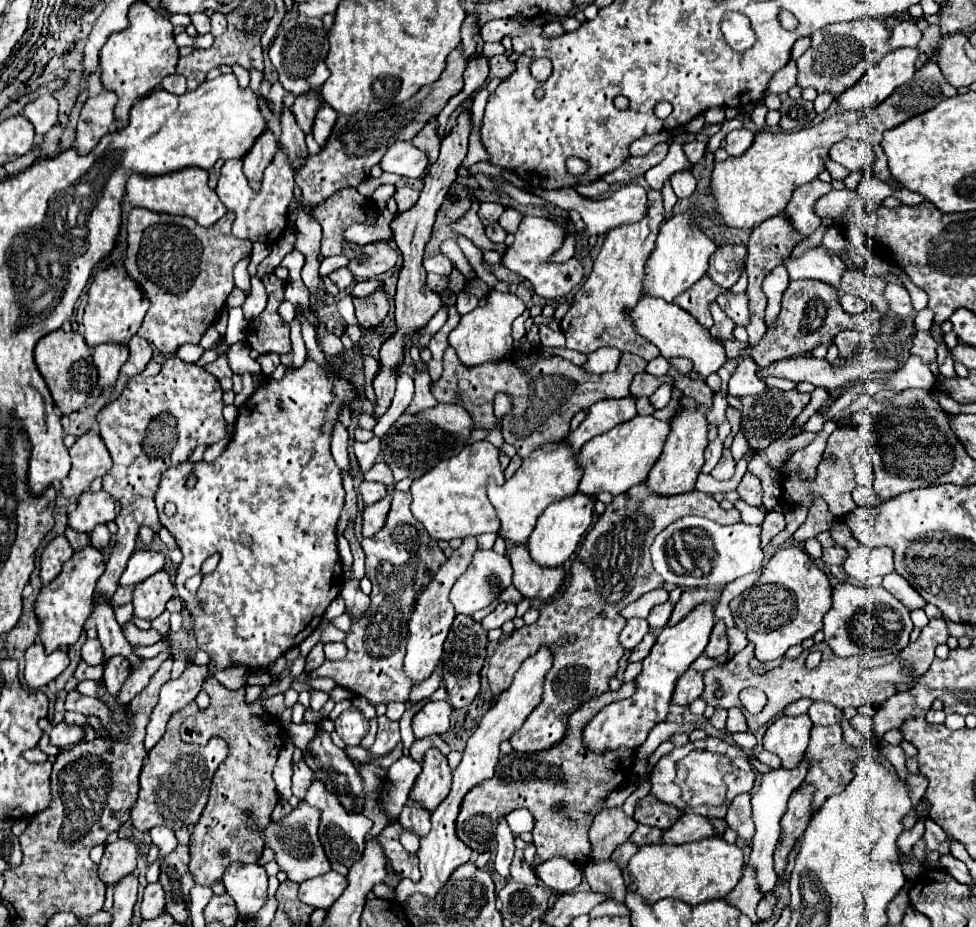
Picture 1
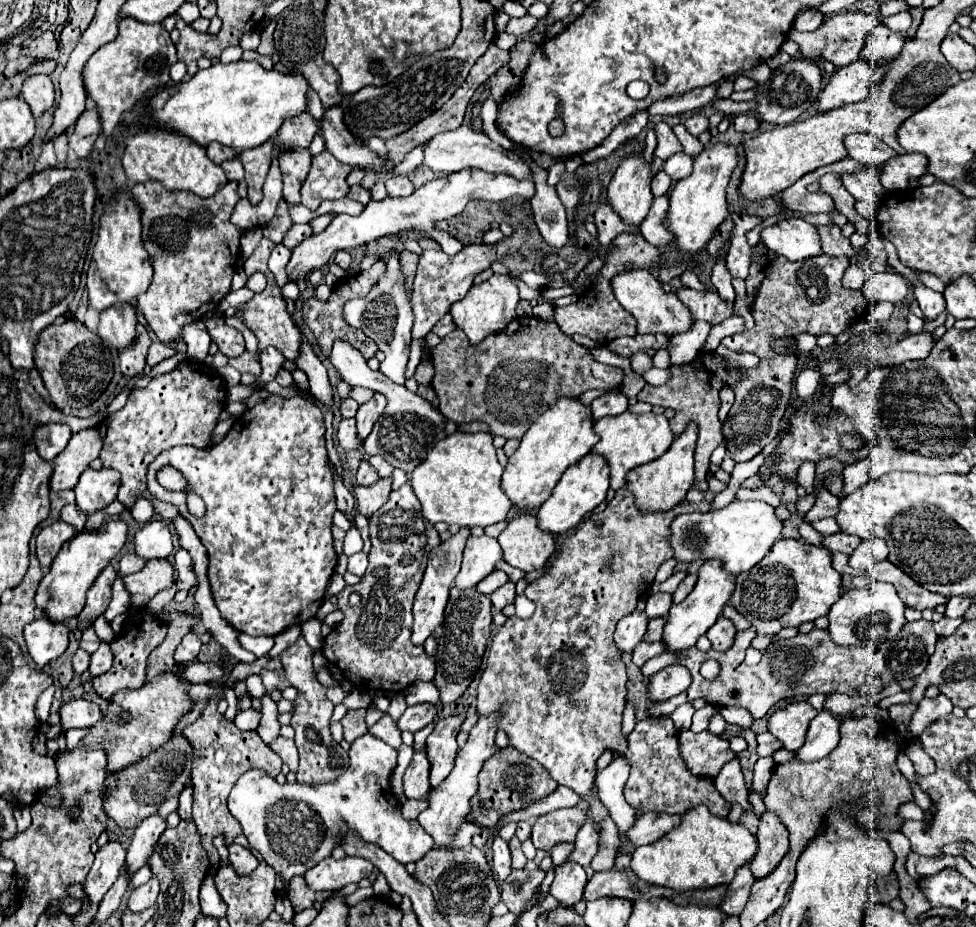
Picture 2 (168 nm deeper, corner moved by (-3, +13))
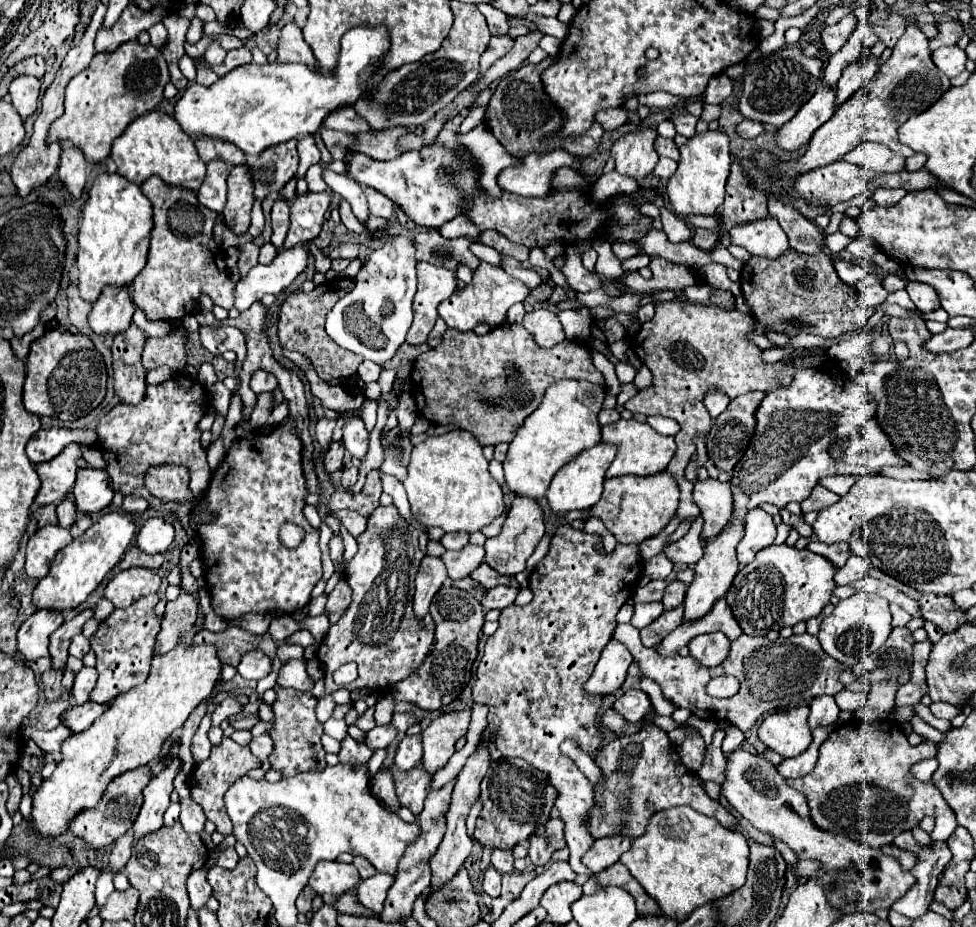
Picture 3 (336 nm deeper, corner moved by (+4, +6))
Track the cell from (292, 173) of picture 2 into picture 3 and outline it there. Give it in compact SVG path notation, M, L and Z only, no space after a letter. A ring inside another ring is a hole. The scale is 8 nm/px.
M277 197L273 211L271 211L271 223L273 223L273 237L271 243L275 247L281 247L289 229L289 207L291 203L285 197Z

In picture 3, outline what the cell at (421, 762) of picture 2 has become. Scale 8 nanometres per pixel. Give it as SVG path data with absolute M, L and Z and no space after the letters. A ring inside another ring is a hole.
M421 735L405 737L397 747L395 765L399 771L411 771L413 767L417 767L417 763L421 763L421 755L423 755Z

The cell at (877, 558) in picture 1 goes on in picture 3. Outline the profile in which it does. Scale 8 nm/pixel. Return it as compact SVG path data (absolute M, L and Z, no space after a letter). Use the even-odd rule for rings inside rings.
M851 555L851 557L847 559L847 563L845 563L841 569L837 569L837 573L835 573L835 583L837 583L837 585L849 585L851 581L865 577L865 573L867 573L869 567L871 567L871 565L869 565L867 559L859 557L859 555Z

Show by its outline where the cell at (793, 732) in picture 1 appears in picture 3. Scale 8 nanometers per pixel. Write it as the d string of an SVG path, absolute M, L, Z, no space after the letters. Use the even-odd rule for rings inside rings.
M809 707L773 713L759 725L759 739L765 743L765 747L777 751L785 759L797 757L811 745L807 717Z

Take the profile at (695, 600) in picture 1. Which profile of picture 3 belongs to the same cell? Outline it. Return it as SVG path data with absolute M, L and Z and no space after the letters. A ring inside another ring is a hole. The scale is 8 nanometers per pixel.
M671 581L669 587L665 589L665 595L663 595L663 607L669 611L669 609L675 609L683 603L685 599L685 591L687 591L687 585L681 583L681 581Z

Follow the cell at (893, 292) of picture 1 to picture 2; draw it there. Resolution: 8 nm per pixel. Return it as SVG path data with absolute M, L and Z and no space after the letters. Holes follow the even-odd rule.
M888 270L888 272L882 272L882 274L872 274L866 280L866 284L862 286L862 292L872 304L880 302L880 300L896 304L896 302L906 300L908 284L906 284L904 276Z

